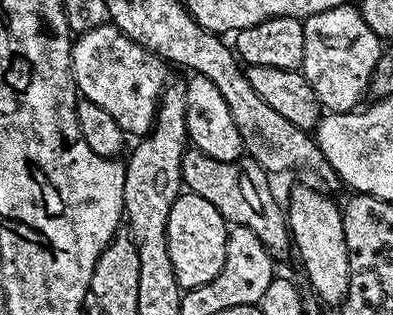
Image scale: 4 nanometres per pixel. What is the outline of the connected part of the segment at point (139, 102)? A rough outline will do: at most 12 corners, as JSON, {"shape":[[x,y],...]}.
{"shape":[[115,24],[70,49],[74,85],[131,137],[154,126],[167,61]]}

